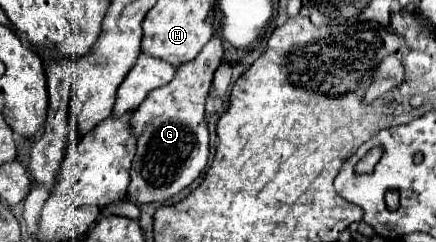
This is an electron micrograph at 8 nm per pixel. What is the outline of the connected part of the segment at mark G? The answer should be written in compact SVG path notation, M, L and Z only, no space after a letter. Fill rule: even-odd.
M214 37L196 59L182 63L174 79L148 93L132 117L132 131L138 135L136 157L132 161L132 181L128 197L136 203L164 203L186 189L208 163L208 129L204 121L204 99L214 71L222 63L224 41Z

